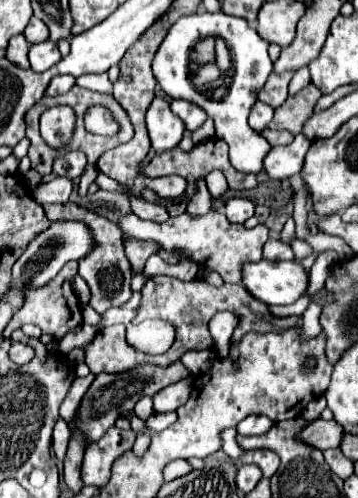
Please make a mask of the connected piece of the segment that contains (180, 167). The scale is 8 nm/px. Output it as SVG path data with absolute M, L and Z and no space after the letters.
M209 139L209 141L205 141L205 143L195 145L193 151L189 151L189 153L181 151L179 147L175 147L175 149L171 149L171 151L165 151L165 153L159 153L159 155L155 155L153 161L145 167L145 175L149 175L149 177L161 177L161 175L181 175L181 177L185 177L187 183L189 183L189 189L187 189L185 197L173 199L173 201L161 201L159 197L155 197L155 193L149 193L149 191L147 191L143 199L145 199L145 201L151 201L151 203L161 203L161 205L165 205L165 207L169 209L169 213L175 217L177 213L183 213L183 211L185 211L185 207L187 207L187 197L191 197L195 181L197 181L199 177L205 177L205 175L207 175L209 171L213 171L213 169L219 169L219 171L225 175L225 179L227 179L227 183L229 183L231 189L253 189L253 187L257 187L257 177L247 175L247 173L239 173L239 171L233 169L233 165L229 163L229 155L227 155L227 145L225 145L225 141L223 141L223 139Z

